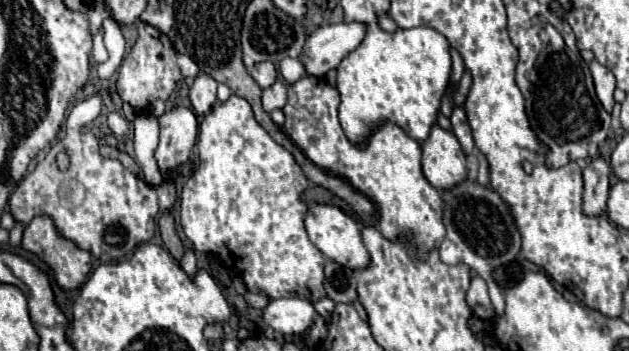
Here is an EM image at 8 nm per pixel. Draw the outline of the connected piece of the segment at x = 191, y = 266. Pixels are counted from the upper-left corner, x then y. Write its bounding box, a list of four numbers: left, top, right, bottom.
[181,250,197,278]

